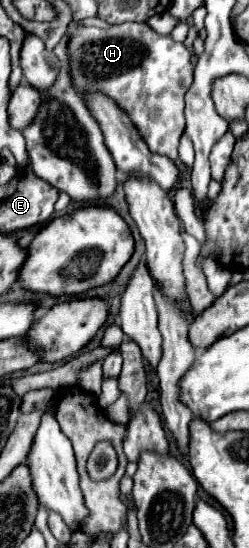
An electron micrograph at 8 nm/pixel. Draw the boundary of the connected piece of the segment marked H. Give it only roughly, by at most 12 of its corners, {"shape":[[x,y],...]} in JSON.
{"shape":[[148,24],[76,28],[70,74],[178,158],[194,66]]}

